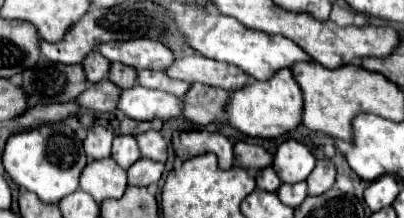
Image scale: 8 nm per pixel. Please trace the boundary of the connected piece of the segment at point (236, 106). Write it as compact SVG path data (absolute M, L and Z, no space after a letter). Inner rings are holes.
M282 68L270 80L252 80L246 86L232 90L230 98L224 104L228 124L252 138L276 138L284 132L294 130L300 124L302 116L302 92L296 84L292 72Z

